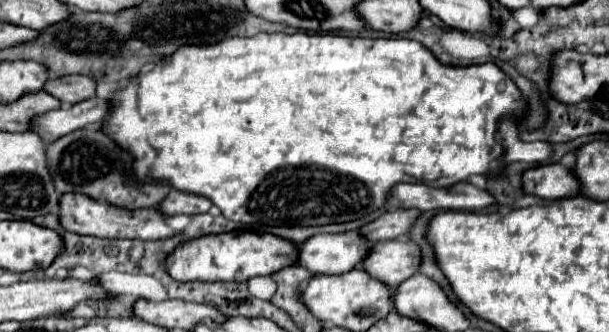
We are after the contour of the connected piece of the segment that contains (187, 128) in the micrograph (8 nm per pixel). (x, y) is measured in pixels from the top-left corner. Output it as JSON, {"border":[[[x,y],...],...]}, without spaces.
{"border":[[[259,33],[255,37],[229,37],[213,45],[181,45],[173,55],[157,61],[151,71],[139,73],[137,81],[139,85],[129,83],[113,93],[109,99],[109,115],[101,123],[101,131],[107,133],[107,137],[111,137],[123,151],[133,153],[135,179],[141,183],[145,179],[153,179],[153,183],[163,181],[177,191],[207,197],[221,209],[225,219],[243,225],[261,223],[265,227],[353,221],[383,207],[391,185],[399,181],[429,185],[437,183],[439,187],[449,187],[465,181],[469,175],[485,175],[489,171],[489,163],[493,161],[493,151],[497,149],[495,129],[499,117],[505,117],[507,113],[521,115],[525,111],[525,101],[521,99],[519,89],[501,69],[497,69],[495,63],[469,67],[441,65],[421,43],[411,39],[363,39],[307,33]]]}

